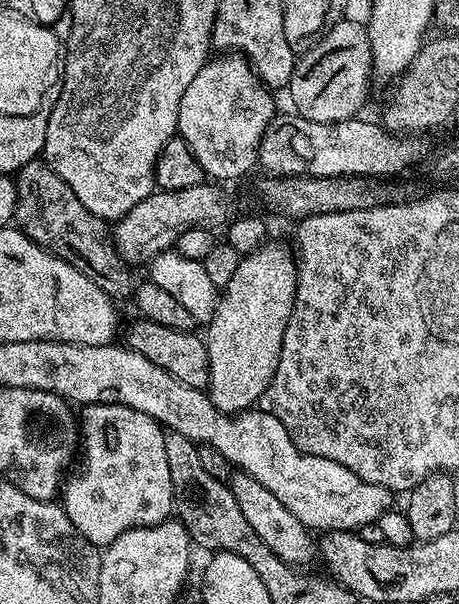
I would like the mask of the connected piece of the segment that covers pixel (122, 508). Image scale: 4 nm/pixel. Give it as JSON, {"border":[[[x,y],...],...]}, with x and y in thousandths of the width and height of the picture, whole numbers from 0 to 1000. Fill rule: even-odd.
{"border":[[[196,669],[179,682],[179,755],[183,748],[183,776],[159,791],[150,793],[137,806],[135,839],[139,849],[161,864],[161,871],[187,889],[198,901],[211,904],[233,904],[248,899],[266,884],[275,884],[294,874],[325,874],[338,868],[349,868],[368,859],[379,848],[379,823],[375,820],[375,800],[370,798],[370,770],[362,767],[362,732],[357,730],[359,710],[336,692],[292,679],[283,672],[264,669]]]}

